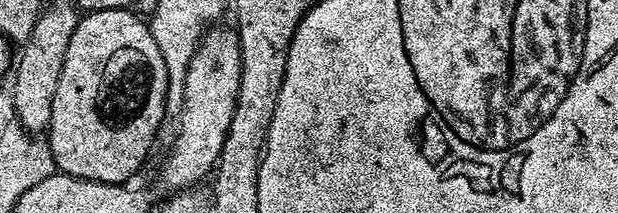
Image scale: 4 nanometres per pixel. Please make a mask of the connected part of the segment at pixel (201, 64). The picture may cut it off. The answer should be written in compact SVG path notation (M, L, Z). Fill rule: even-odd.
M223 24L208 29L199 40L194 56L189 60L183 85L183 105L178 111L179 135L171 146L171 155L163 166L163 178L171 188L191 188L194 182L214 171L225 136L229 132L229 120L233 120L235 97L239 94L241 76L241 52L239 36L234 29L226 30Z

